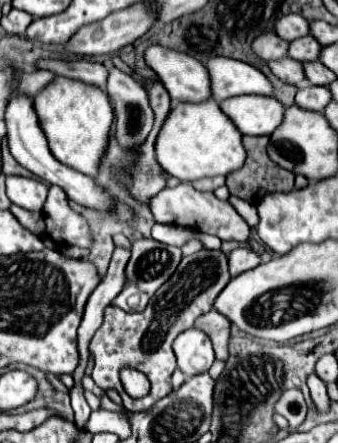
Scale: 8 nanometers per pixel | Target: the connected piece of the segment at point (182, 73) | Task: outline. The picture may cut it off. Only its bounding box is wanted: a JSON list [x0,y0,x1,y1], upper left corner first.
[145,46,211,102]

